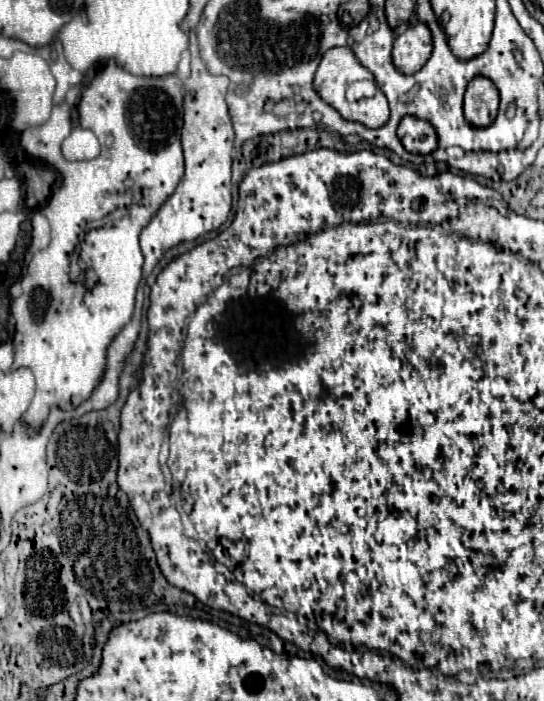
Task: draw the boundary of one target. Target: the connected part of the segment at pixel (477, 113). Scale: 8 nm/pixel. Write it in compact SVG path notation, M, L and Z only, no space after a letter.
M476 76L464 94L464 118L476 128L486 128L498 114L498 90L492 80Z

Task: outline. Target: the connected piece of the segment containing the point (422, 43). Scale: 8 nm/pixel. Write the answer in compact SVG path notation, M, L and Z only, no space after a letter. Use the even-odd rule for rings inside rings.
M426 24L410 26L394 40L392 64L402 74L418 72L432 54L432 36Z

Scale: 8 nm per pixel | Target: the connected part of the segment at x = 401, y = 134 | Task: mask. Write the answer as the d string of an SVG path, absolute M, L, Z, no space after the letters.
M414 116L402 118L398 126L398 138L404 144L404 148L412 154L430 154L436 150L438 144L438 136L432 124Z

